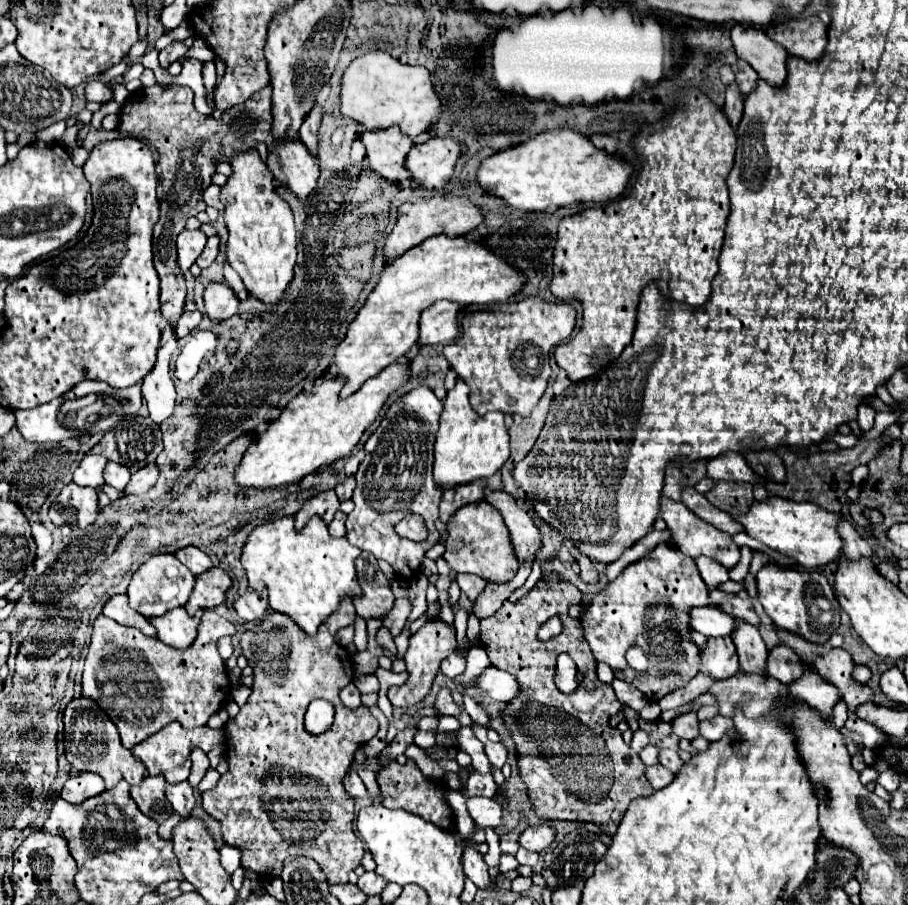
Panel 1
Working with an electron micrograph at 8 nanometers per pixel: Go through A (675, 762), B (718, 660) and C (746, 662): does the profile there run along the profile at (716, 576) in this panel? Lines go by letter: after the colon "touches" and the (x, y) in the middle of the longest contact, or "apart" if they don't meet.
A: apart
B: apart
C: apart

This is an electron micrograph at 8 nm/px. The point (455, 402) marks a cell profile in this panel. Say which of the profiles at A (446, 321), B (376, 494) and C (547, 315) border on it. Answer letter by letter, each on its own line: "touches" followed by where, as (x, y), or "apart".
A: apart
B: touches (433, 449)
C: touches (471, 405)

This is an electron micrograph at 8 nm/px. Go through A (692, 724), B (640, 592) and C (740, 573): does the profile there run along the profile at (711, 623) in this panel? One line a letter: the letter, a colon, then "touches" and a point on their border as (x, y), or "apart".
A: apart
B: touches (691, 611)
C: apart

